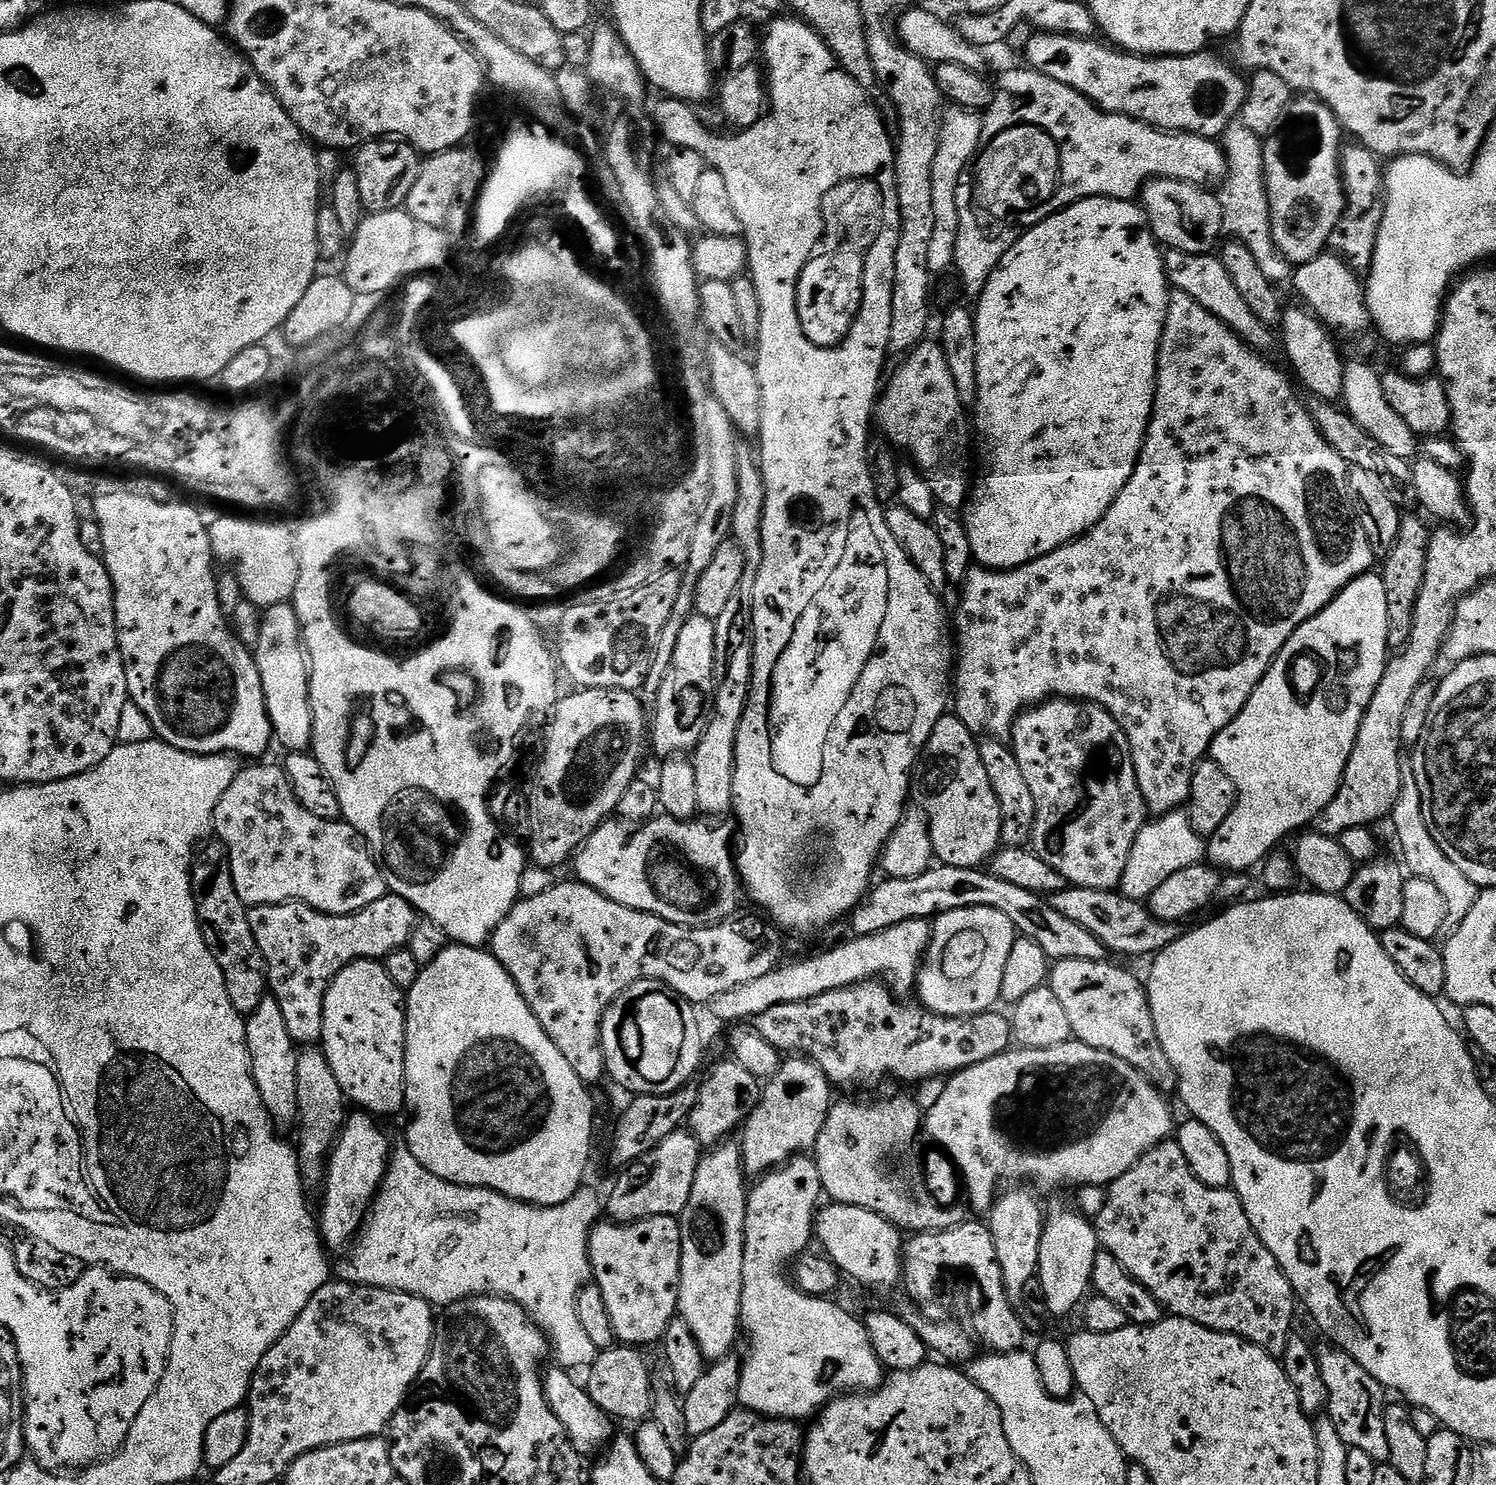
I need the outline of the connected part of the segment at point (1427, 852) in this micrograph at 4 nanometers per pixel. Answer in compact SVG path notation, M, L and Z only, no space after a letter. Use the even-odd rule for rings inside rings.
M1402 756L1399 760L1399 773L1402 774L1398 802L1392 808L1390 821L1394 828L1396 842L1400 850L1401 863L1409 875L1424 878L1434 884L1441 891L1443 900L1446 902L1446 918L1443 919L1444 930L1455 931L1456 927L1465 920L1467 914L1473 909L1480 890L1476 884L1470 882L1462 870L1450 859L1442 854L1441 848L1430 832L1426 829L1425 819L1422 818L1421 794L1418 789L1417 778L1414 777L1413 760L1410 756Z

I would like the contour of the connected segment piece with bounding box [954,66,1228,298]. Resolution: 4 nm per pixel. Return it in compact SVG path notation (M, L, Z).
M1027 66L1012 68L1009 72L1004 72L1000 76L1000 88L995 89L992 97L992 104L983 113L984 125L982 126L982 138L980 148L973 156L970 165L970 176L972 172L972 192L961 190L956 193L958 202L958 242L954 250L954 272L960 275L960 284L964 287L964 292L971 298L979 298L982 290L986 290L986 282L990 274L999 266L1000 260L1009 252L1020 239L1021 235L1033 228L1038 222L1050 218L1055 212L1060 212L1064 208L1070 207L1074 202L1094 198L1095 196L1105 196L1115 200L1135 201L1141 195L1142 189L1149 180L1177 180L1178 182L1190 182L1201 186L1216 186L1228 175L1228 163L1224 158L1224 151L1215 139L1208 139L1205 136L1195 136L1189 132L1166 132L1159 128L1152 128L1149 124L1144 124L1141 120L1135 120L1129 116L1119 116L1113 112L1104 112L1097 108L1092 101L1087 100L1078 90L1066 86L1062 82L1054 82L1041 72L1033 72Z

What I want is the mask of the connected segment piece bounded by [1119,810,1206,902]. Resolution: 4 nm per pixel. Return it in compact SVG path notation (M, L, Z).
M1187 811L1167 812L1164 816L1149 819L1138 838L1134 838L1134 850L1130 850L1130 862L1126 862L1126 874L1122 874L1119 891L1131 900L1147 901L1166 878L1201 863L1205 856L1205 837L1199 836L1194 826L1190 826Z

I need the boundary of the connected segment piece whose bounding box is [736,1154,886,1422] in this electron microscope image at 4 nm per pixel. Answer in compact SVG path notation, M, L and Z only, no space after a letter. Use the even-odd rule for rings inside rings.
M801 1154L759 1177L748 1194L740 1323L743 1335L749 1336L752 1341L748 1344L748 1357L742 1360L736 1399L741 1409L757 1412L759 1416L770 1416L774 1420L807 1421L836 1397L874 1392L886 1379L886 1369L868 1337L867 1323L861 1317L859 1320L851 1316L842 1305L835 1304L835 1299L806 1294L789 1277L788 1280L784 1277L787 1272L789 1275L790 1265L809 1251L808 1243L813 1243L823 1190L815 1159Z

